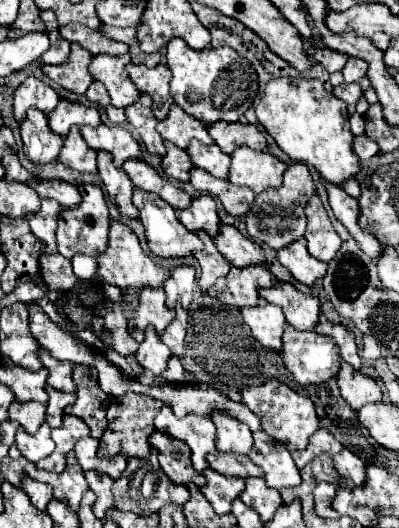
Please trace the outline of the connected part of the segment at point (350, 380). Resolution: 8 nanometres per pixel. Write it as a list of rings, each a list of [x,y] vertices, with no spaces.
[[[341,363],[337,383],[341,397],[349,403],[353,411],[359,411],[359,407],[365,407],[367,403],[381,403],[379,385],[361,371],[351,369],[347,363]]]

